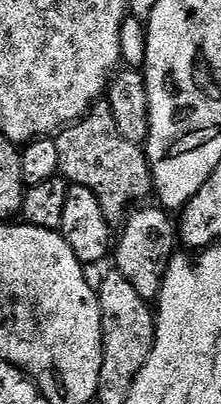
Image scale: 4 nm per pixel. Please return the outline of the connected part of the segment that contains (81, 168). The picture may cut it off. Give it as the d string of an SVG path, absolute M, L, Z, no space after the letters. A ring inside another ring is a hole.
M106 100L96 102L93 109L84 114L79 121L58 131L55 143L57 153L61 156L59 174L72 186L89 188L89 192L93 192L97 200L101 200L101 212L105 212L105 220L109 220L112 224L122 223L133 208L146 203L152 197L155 181L151 179L151 166L147 163L144 147L121 136L121 128L117 128L117 120L113 120Z

